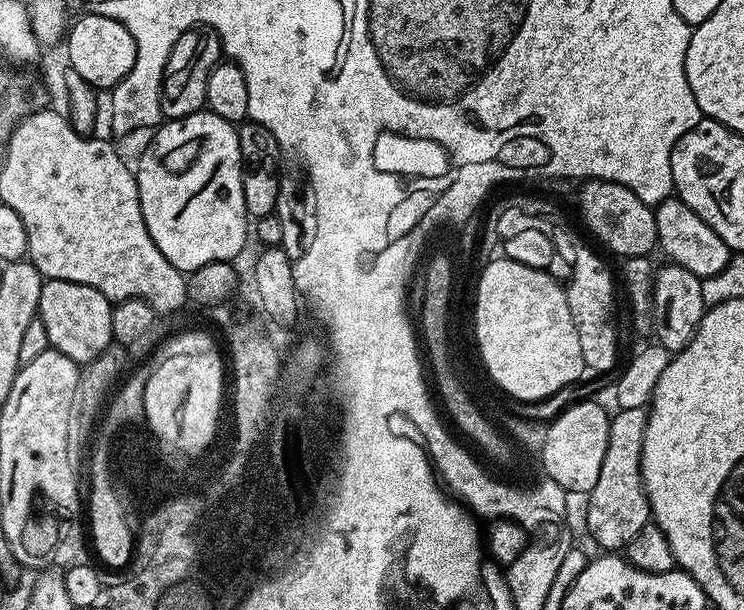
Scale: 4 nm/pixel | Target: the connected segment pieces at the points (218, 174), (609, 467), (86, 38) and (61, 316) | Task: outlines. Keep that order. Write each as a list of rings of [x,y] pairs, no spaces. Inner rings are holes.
[[[201,110],[177,120],[165,119],[155,129],[154,135],[152,145],[140,156],[140,165],[134,168],[142,218],[150,238],[154,238],[154,246],[158,246],[165,258],[185,274],[207,263],[235,261],[235,256],[248,240],[248,234],[250,238],[250,217],[242,198],[237,129],[230,122],[218,118],[218,114]]]
[[[620,408],[610,419],[610,442],[606,450],[606,458],[602,458],[602,471],[598,474],[598,482],[594,482],[592,491],[587,493],[588,509],[584,512],[584,520],[588,523],[588,532],[601,544],[604,550],[624,550],[634,538],[634,534],[638,534],[638,530],[642,530],[642,526],[646,526],[650,522],[650,509],[648,507],[648,495],[644,489],[644,479],[640,473],[640,459],[642,458],[642,446],[644,445],[644,431],[648,425],[648,412],[644,408]]]
[[[86,12],[71,23],[66,34],[67,63],[96,90],[111,90],[133,69],[137,60],[137,46],[127,28],[116,19]]]
[[[45,279],[40,295],[40,311],[38,319],[46,326],[46,338],[51,348],[66,354],[78,365],[85,365],[98,358],[99,355],[113,343],[112,339],[112,310],[113,301],[106,299],[94,286],[82,286],[78,282]]]

